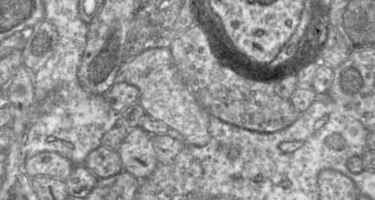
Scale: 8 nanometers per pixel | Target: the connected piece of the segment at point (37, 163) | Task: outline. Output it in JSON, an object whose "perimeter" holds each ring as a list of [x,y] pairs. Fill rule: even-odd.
{"perimeter":[[[41,152],[24,160],[23,169],[31,178],[47,176],[65,180],[74,168],[73,163],[56,152]]]}

